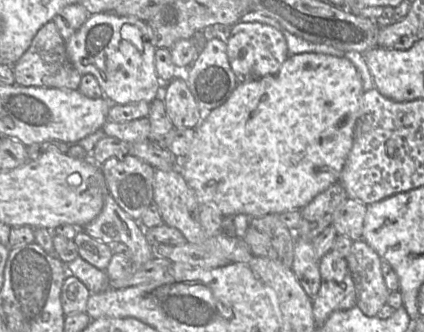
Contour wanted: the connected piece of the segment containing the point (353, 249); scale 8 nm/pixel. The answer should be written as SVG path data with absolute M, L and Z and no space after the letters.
M363 240L352 243L345 259L355 286L356 306L365 316L376 316L390 293L381 273L382 259Z

